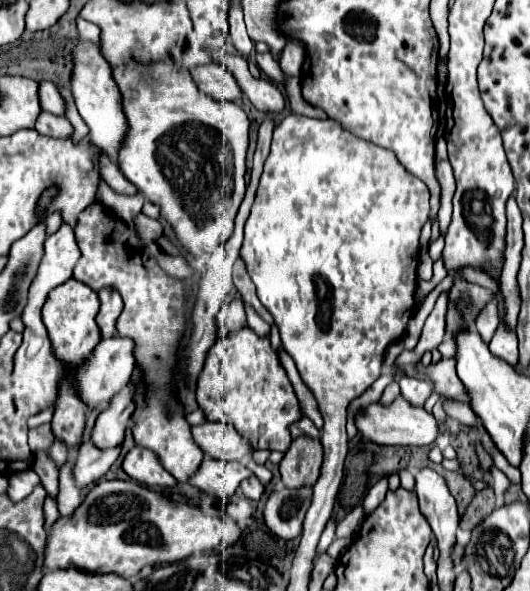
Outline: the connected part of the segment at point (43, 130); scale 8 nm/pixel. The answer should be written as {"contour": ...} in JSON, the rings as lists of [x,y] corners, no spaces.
{"contour":[[[43,112],[37,118],[35,130],[39,134],[51,136],[51,138],[71,138],[71,134],[73,134],[73,126],[71,126],[71,122],[67,118],[55,116],[55,114],[47,114],[47,112]]]}

